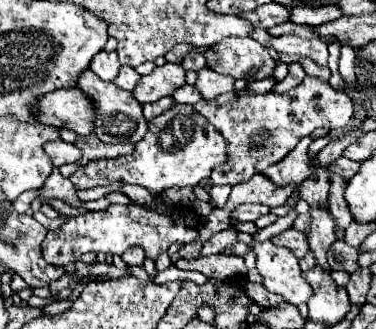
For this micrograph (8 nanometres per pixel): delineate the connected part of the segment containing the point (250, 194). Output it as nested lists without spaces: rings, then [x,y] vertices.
[[[253,175],[249,181],[239,183],[233,187],[229,201],[227,201],[227,211],[235,209],[241,203],[261,203],[267,207],[279,207],[289,199],[289,195],[295,191],[295,185],[277,185],[265,175]]]

